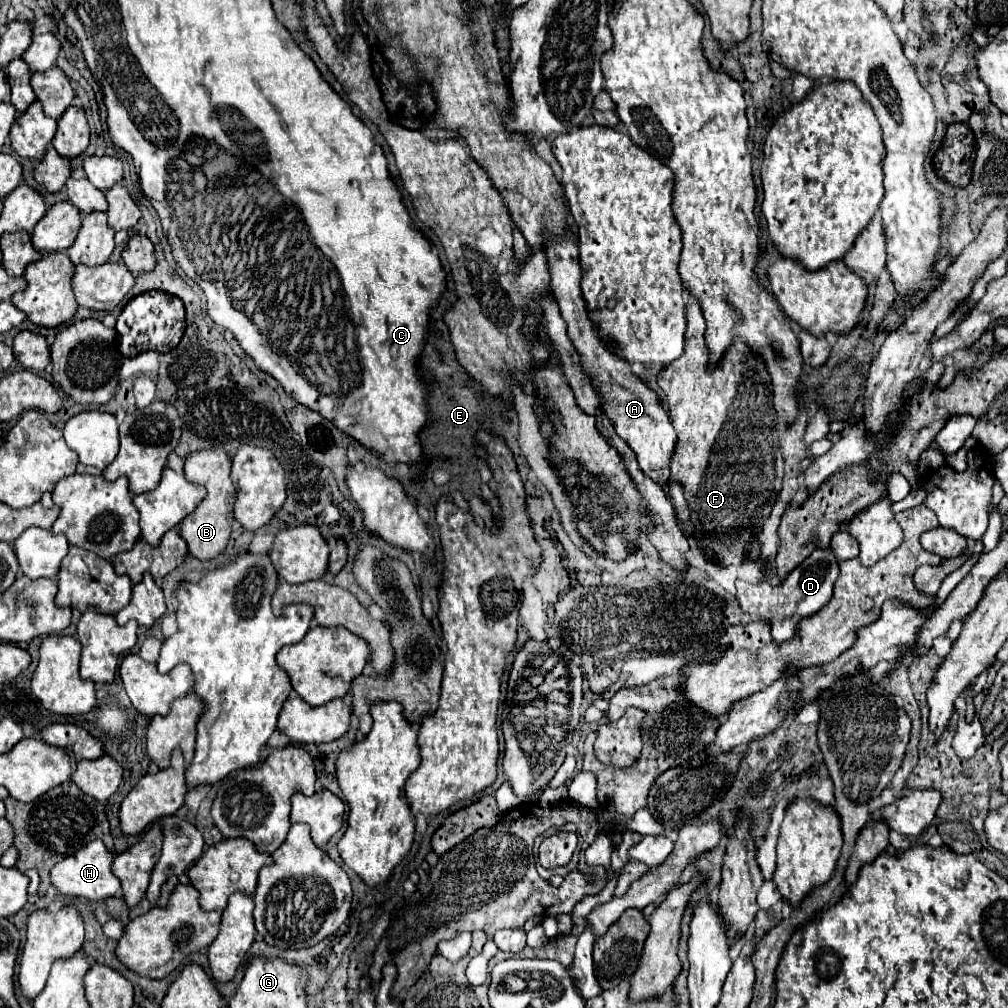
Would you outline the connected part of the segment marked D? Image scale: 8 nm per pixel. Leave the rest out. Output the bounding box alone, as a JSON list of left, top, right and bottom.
[735,549,839,645]

